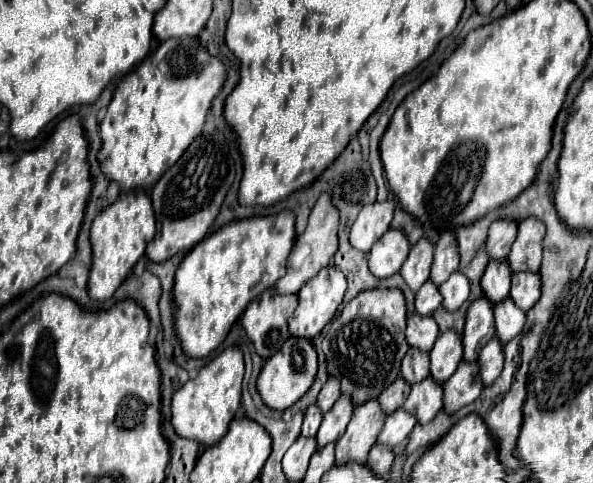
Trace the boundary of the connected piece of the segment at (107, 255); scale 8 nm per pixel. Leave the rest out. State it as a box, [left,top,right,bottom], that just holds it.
[88,191,156,301]

